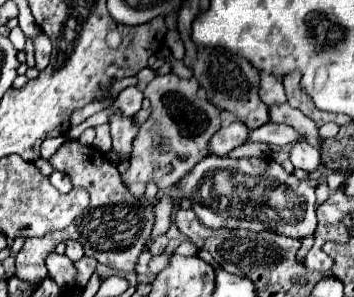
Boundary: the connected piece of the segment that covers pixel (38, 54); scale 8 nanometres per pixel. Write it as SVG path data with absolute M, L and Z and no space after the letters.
M45 33L35 37L35 67L43 71L49 65L49 55L51 55L51 41L45 37Z

